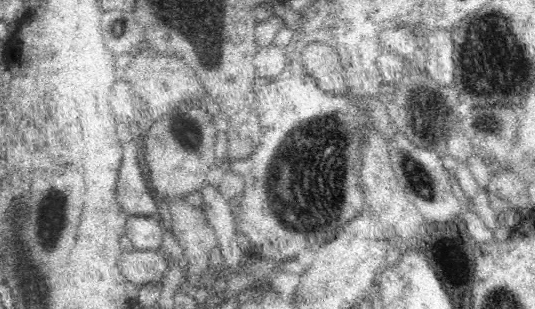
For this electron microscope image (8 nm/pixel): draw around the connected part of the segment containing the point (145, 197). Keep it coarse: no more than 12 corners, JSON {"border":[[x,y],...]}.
{"border":[[141,136],[123,145],[116,200],[129,216],[156,216]]}

